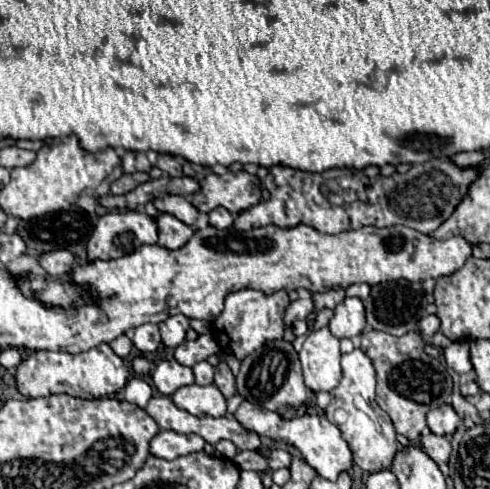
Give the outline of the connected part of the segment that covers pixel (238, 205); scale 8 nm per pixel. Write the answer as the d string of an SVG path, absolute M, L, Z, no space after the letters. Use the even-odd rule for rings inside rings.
M230 171L226 175L210 173L202 181L202 189L188 195L188 201L200 213L210 213L214 207L226 207L232 213L240 213L260 201L260 179L244 171Z

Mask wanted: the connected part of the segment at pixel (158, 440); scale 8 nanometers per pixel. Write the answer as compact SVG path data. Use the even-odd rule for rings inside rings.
M160 431L150 441L150 453L162 459L176 459L182 455L190 455L194 451L202 451L206 441L200 435L182 435L176 431Z

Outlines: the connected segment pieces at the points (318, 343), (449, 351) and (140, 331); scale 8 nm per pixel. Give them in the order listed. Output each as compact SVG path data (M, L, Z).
M322 327L320 331L312 331L300 351L304 383L314 393L318 391L332 391L342 373L340 373L340 343Z
M456 341L450 347L444 349L444 357L448 367L452 367L456 373L466 373L472 371L470 363L470 353L468 353L468 343L466 341Z
M144 323L140 327L134 329L134 339L132 339L134 347L140 353L150 353L156 351L156 347L160 345L160 333L158 333L158 325L152 323Z

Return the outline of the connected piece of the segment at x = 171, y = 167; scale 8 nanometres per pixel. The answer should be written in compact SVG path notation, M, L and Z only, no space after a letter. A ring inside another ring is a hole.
M158 155L156 167L162 169L164 173L168 173L170 177L180 177L182 175L182 161L172 157L172 155Z

